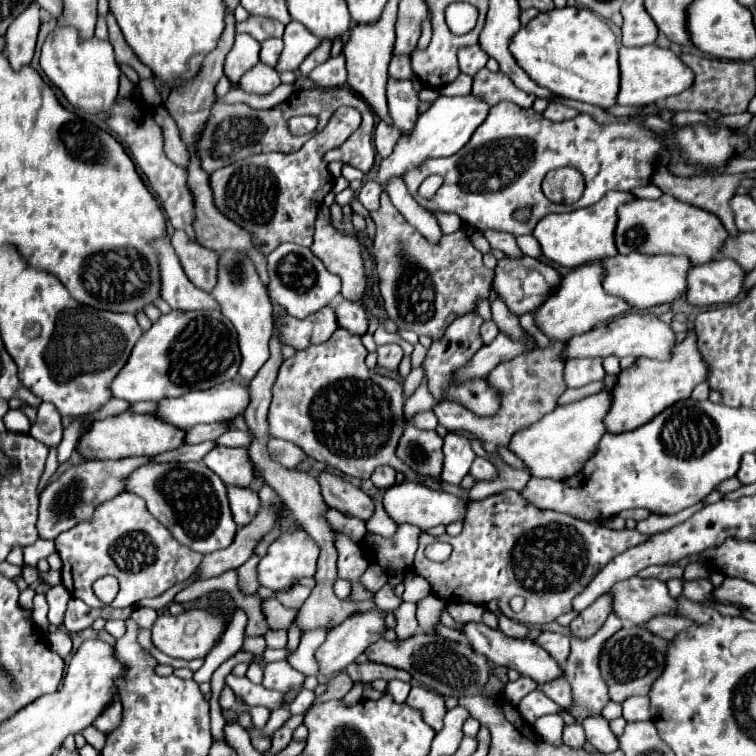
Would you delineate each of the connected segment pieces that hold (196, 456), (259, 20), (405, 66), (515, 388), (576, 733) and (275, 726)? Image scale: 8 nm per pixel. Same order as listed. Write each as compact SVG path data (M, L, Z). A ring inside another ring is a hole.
M206 441L206 443L198 443L198 445L184 445L178 447L174 451L168 453L160 453L158 457L152 457L154 461L200 461L208 451L212 451L218 443L216 441Z
M248 17L244 23L236 23L236 31L244 31L248 35L254 35L260 43L270 37L282 37L284 35L284 23L268 19L268 17Z
M394 55L388 67L388 73L394 79L410 79L412 77L412 65L410 65L410 55Z
M552 341L546 349L536 349L532 353L522 353L514 357L512 361L500 363L496 369L490 371L490 387L494 387L500 393L500 409L492 417L480 417L466 409L462 403L456 401L444 401L438 403L434 409L438 423L446 427L448 431L462 429L466 433L472 433L482 439L482 445L488 453L496 453L498 445L508 445L508 439L520 431L520 427L526 427L526 423L536 423L536 419L542 419L548 411L556 409L558 397L566 391L564 383L564 349L566 343Z
M572 723L572 725L564 725L564 733L562 733L562 741L570 747L582 747L584 745L584 729L580 723Z
M275 709L262 729L262 734L272 737L273 732L278 730L290 717L291 713L288 709Z

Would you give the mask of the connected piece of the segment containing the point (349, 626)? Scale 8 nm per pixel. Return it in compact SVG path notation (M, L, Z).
M370 609L370 611L358 611L354 615L350 615L346 621L342 621L338 627L334 627L326 641L320 645L320 649L316 651L316 659L320 663L320 675L332 677L336 673L340 673L342 669L346 669L360 653L364 653L364 649L372 643L376 643L378 639L382 639L386 631L386 613L380 609Z

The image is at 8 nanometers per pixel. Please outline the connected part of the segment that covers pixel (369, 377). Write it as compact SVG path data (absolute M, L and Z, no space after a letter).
M336 329L328 341L324 341L320 345L312 345L308 349L302 349L294 357L286 359L278 371L280 375L272 389L274 397L272 397L272 405L268 411L268 431L276 439L292 441L308 457L314 459L314 455L316 455L316 461L336 467L344 475L370 479L370 475L374 473L376 467L390 465L396 471L406 473L406 477L410 481L424 483L424 479L420 479L420 475L412 475L412 471L408 471L408 467L404 467L404 463L400 463L400 459L396 459L396 455L394 455L396 443L398 443L398 439L402 435L402 427L404 427L402 385L390 377L382 377L382 375L376 375L374 371L370 371L364 365L366 355L368 355L368 351L362 345L358 335L348 335L348 331L344 331L344 329Z

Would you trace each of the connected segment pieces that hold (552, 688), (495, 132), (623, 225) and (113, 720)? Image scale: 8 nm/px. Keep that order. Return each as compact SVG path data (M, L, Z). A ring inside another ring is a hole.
M560 677L560 679L552 681L552 683L544 683L544 685L542 685L542 691L544 691L554 703L558 703L560 709L572 709L574 697L572 697L570 683L568 683L564 677Z
M500 101L494 107L490 107L488 117L474 131L472 143L468 143L468 147L464 147L464 151L460 151L460 155L452 155L448 159L430 159L428 163L424 163L424 167L416 167L416 171L408 171L408 175L404 175L404 183L410 191L410 195L426 209L456 213L464 223L474 225L478 231L496 229L496 231L506 231L506 233L518 237L518 235L532 233L536 223L542 217L546 217L548 213L568 213L568 211L574 211L580 207L590 207L590 205L598 203L608 191L632 191L640 185L648 185L652 171L656 169L654 159L660 149L662 149L662 145L660 145L660 139L656 137L656 133L640 127L638 123L598 125L590 115L582 115L582 113L570 121L552 123L542 113L536 113L534 109L522 109L516 103ZM558 167L578 169L588 183L582 199L576 201L574 205L552 203L542 193L540 185L542 185L544 175L550 169L558 169ZM428 175L440 175L444 179L442 187L436 191L436 195L432 199L424 199L418 195L418 187ZM524 205L532 207L532 217L526 223L518 223L518 221L514 221L512 213L516 207L524 207Z
M662 195L656 201L634 199L618 211L616 247L620 255L634 251L642 255L684 255L692 265L704 265L720 255L724 239L728 239L728 231L716 215L682 203L672 195Z
M118 701L112 705L114 707L108 707L108 711L104 711L104 715L100 715L100 719L96 719L96 723L94 723L94 727L98 731L102 731L104 735L110 735L122 723L122 705Z

